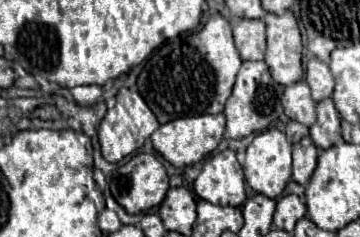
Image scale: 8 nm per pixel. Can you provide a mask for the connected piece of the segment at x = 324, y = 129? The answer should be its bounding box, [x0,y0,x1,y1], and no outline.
[310,98,342,150]

